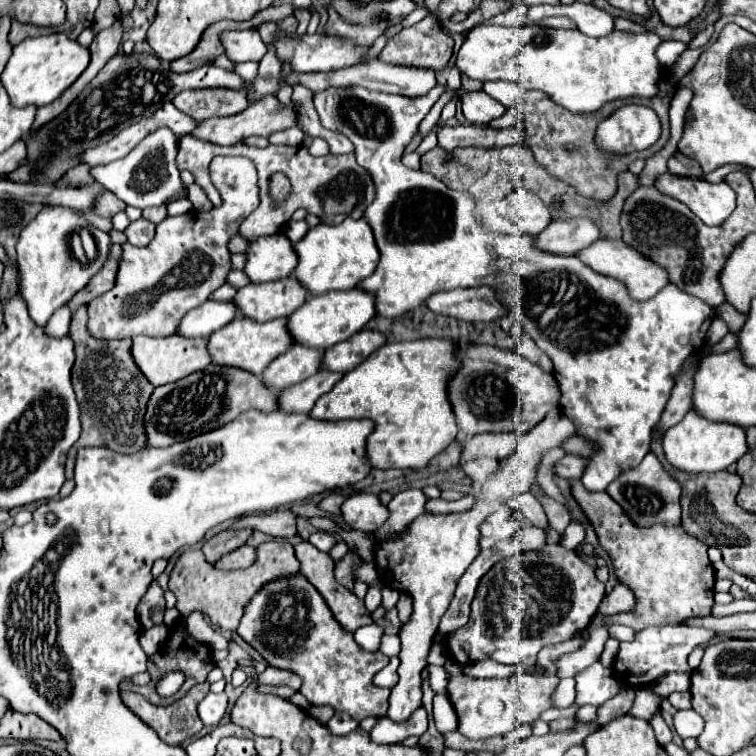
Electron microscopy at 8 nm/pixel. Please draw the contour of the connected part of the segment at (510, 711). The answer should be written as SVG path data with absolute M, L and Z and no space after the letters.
M447 657L445 671L449 673L447 695L457 713L457 731L469 739L485 739L503 735L517 725L533 723L545 709L551 707L551 693L555 691L559 679L553 675L533 677L529 673L515 673L505 679L473 679L463 673L463 665L453 657Z

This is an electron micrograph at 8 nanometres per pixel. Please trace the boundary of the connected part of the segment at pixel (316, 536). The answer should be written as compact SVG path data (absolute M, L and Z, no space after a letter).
M315 531L315 533L309 537L309 541L311 541L319 551L325 551L325 553L329 553L331 547L337 543L335 537L329 535L329 533L325 533L325 531Z

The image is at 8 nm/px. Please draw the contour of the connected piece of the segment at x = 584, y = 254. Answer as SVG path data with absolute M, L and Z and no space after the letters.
M599 239L599 241L591 243L589 247L585 247L581 253L577 253L577 257L587 267L591 267L595 273L621 281L635 301L651 299L653 295L659 293L659 289L663 289L669 283L669 279L665 277L665 271L659 265L653 265L653 261L645 261L645 257L641 257L637 251L629 249L629 245L625 245L621 239L619 241Z

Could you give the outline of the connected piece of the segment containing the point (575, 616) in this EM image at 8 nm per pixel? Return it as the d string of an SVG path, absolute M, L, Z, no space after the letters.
M559 543L545 545L541 551L521 553L493 565L493 569L489 569L489 573L481 579L481 585L477 587L477 595L471 603L469 623L449 634L446 641L449 638L460 637L462 648L473 661L483 659L483 655L495 649L507 649L519 653L519 665L533 667L537 653L545 645L567 641L577 631L583 631L589 625L591 617L597 613L597 607L603 601L603 597L605 597L605 585L597 581L593 565L577 557L575 551L563 549Z

